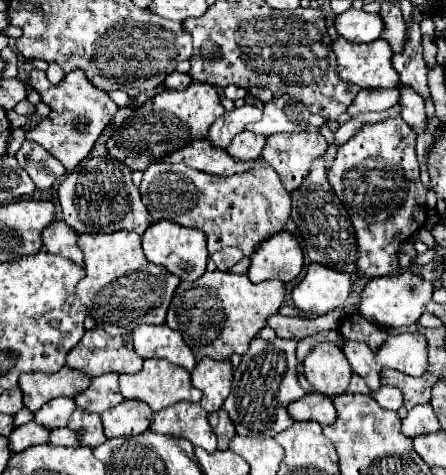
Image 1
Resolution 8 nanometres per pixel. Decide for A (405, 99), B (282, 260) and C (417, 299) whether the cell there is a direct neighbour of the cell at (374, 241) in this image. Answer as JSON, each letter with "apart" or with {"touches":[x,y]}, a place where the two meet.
{"A":{"touches":[408,124]},"B":"apart","C":{"touches":[382,275]}}

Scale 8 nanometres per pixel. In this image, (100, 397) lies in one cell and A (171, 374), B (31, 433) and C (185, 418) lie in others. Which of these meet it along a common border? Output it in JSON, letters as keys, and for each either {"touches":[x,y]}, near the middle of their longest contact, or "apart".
{"A":{"touches":[119,388]},"B":"apart","C":"apart"}

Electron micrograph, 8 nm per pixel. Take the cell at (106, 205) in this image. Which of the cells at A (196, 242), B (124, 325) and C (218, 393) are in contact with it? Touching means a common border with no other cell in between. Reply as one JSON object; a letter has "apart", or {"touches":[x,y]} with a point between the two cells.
{"A":{"touches":[147,227]},"B":{"touches":[112,232]},"C":"apart"}

